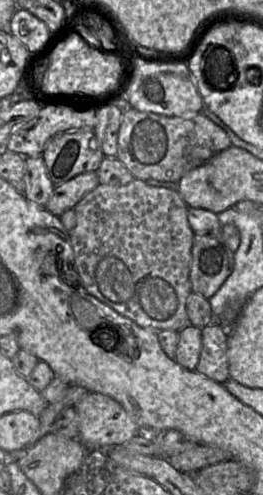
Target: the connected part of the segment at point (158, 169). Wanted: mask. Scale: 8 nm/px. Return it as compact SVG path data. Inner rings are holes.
M131 108L123 112L116 157L136 179L179 182L187 172L231 146L226 132L201 113L168 117Z

